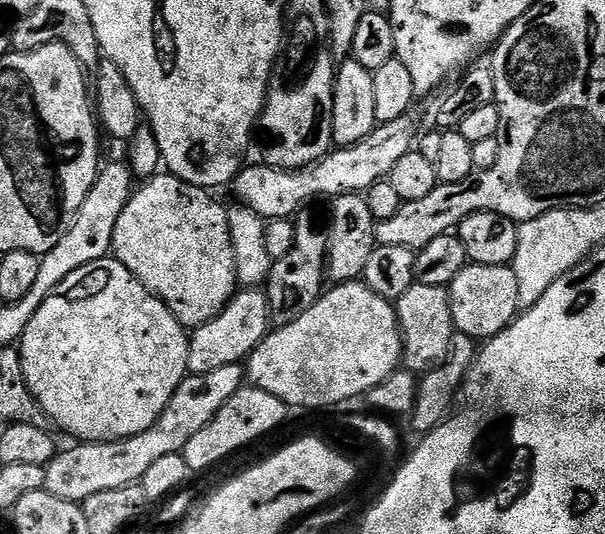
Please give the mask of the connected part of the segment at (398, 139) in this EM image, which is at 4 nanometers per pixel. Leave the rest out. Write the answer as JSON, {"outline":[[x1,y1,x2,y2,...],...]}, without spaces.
{"outline":[[406,115,395,121,378,124,369,137,361,142,332,150,324,159,319,159,301,171,281,171,262,161,256,161,252,167,244,165,239,168,233,180,235,195,239,198,236,200,242,206,253,209,253,213,257,213,264,221,270,221,291,219,306,208,303,207,306,203,322,195,336,197,364,192,373,184,388,178,397,161,412,150,417,130,411,118]]}

